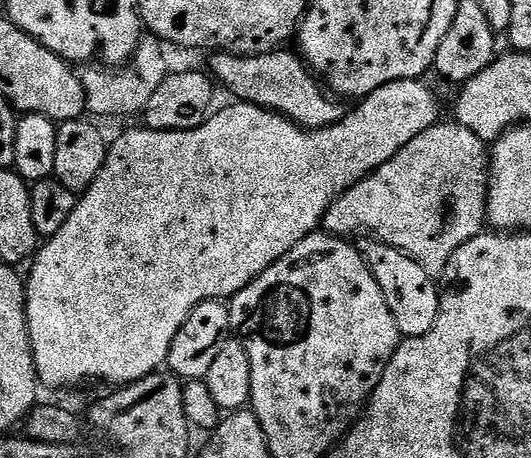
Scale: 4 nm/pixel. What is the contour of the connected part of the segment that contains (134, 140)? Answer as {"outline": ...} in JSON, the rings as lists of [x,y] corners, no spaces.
{"outline":[[[407,78],[378,88],[359,103],[357,110],[349,109],[345,117],[335,126],[321,130],[306,130],[273,110],[251,106],[248,102],[233,101],[233,106],[217,109],[206,124],[193,130],[128,130],[117,142],[108,147],[108,159],[94,184],[85,190],[77,201],[74,212],[66,220],[59,232],[51,235],[48,242],[39,247],[32,271],[26,274],[26,297],[28,299],[28,331],[32,341],[32,355],[36,361],[36,376],[45,387],[80,386],[83,382],[113,382],[113,387],[123,388],[140,382],[157,373],[167,363],[168,353],[174,344],[174,336],[186,324],[190,312],[198,304],[209,300],[228,300],[242,292],[262,272],[286,256],[306,236],[321,229],[324,217],[337,200],[363,178],[373,174],[382,164],[386,164],[414,136],[426,132],[441,121],[440,102],[424,87],[423,81]]]}

